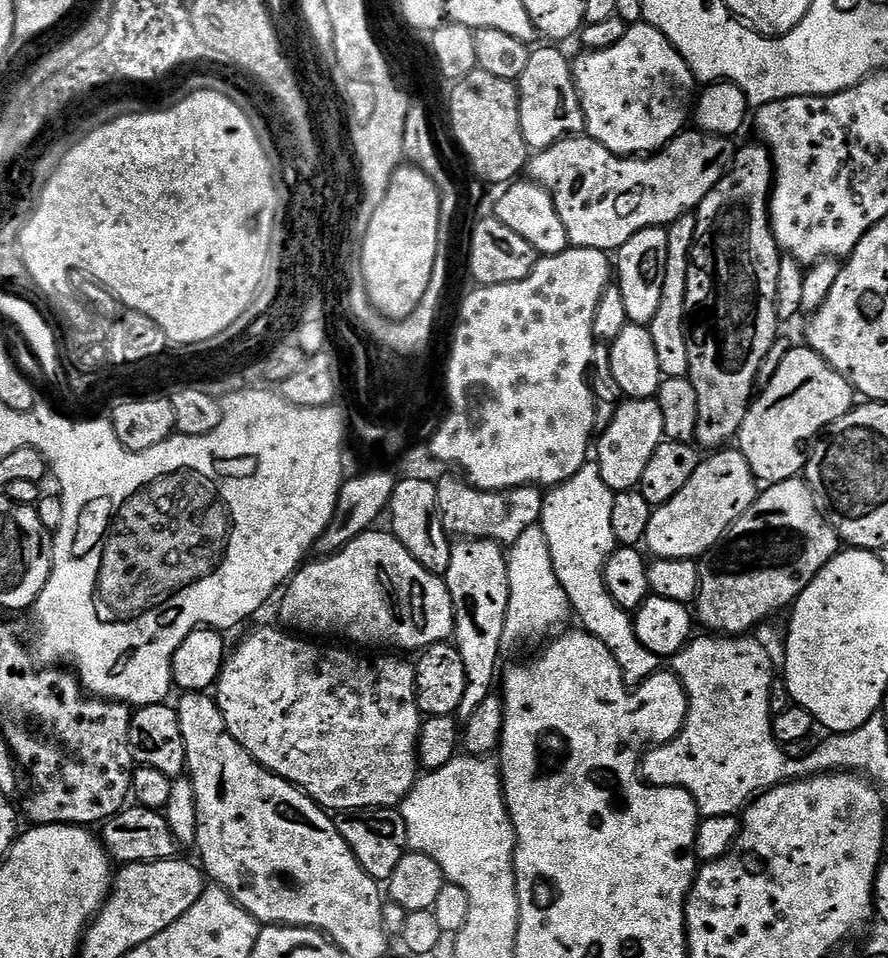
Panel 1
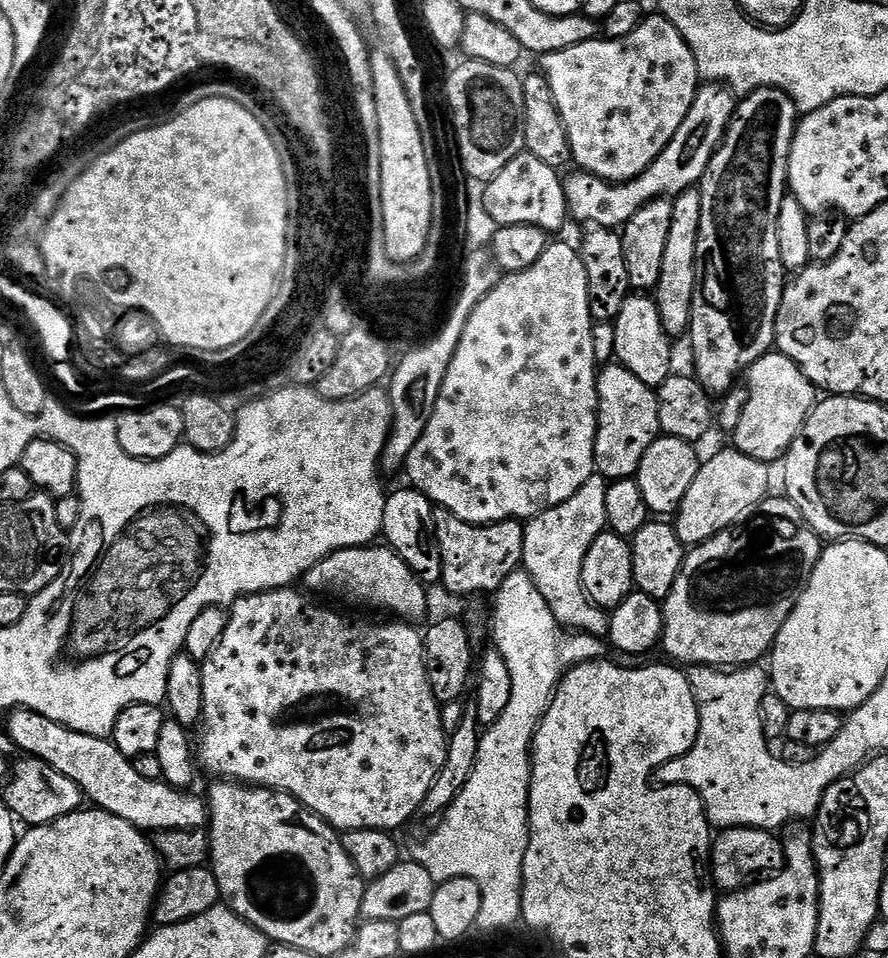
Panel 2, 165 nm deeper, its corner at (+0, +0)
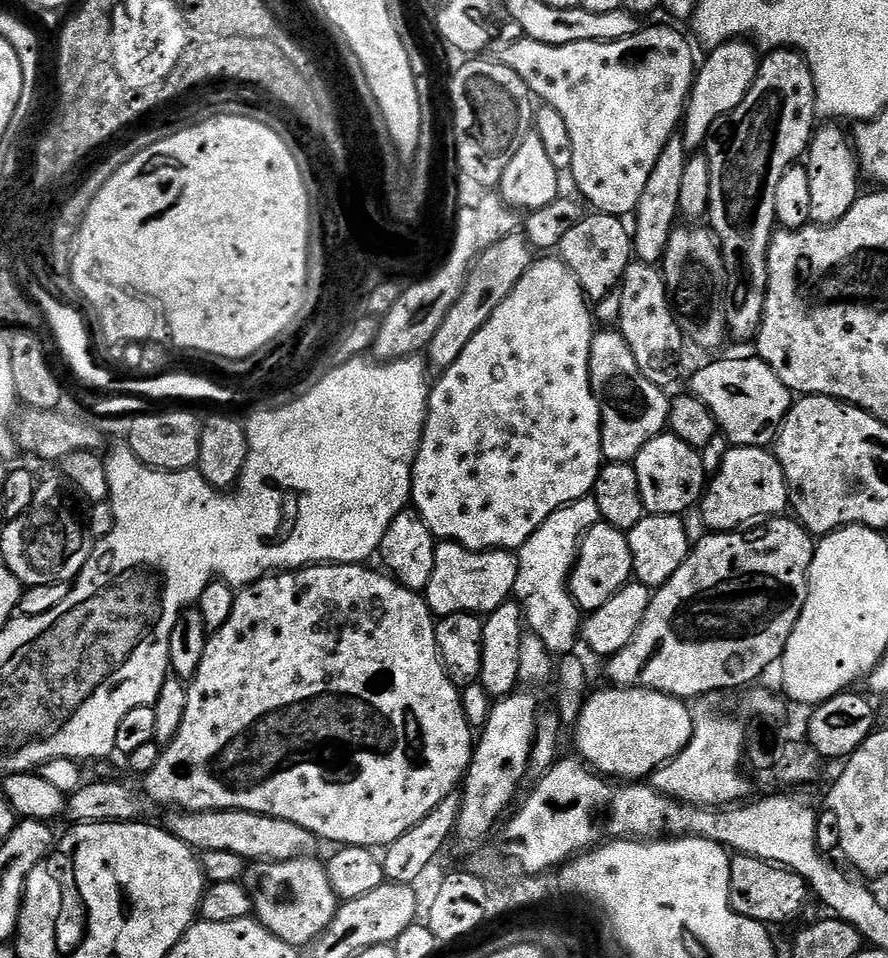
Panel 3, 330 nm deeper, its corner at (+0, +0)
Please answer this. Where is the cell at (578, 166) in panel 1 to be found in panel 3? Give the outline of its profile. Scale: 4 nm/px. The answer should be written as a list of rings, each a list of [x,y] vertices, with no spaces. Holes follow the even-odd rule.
[[[737,38],[711,49],[704,64],[702,60],[692,82],[692,92],[688,96],[682,121],[684,144],[689,150],[703,149],[704,141],[707,140],[714,122],[718,122],[718,118],[734,110],[734,106],[738,106],[738,102],[746,98],[756,77],[756,71],[760,68],[761,57],[756,56],[755,50],[757,51],[747,39]]]

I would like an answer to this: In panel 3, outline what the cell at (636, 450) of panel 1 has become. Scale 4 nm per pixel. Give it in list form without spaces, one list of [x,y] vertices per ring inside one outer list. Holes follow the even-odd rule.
[[[600,330],[592,337],[590,346],[590,382],[592,392],[600,407],[600,437],[604,460],[608,462],[632,462],[636,455],[650,442],[650,438],[661,435],[668,426],[668,406],[670,396],[665,389],[659,388],[642,370],[638,370],[638,362],[634,362],[634,350],[626,342],[624,335],[618,330]]]

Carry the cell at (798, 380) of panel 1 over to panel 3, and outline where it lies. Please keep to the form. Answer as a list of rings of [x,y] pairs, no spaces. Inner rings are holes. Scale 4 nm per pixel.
[[[716,360],[700,368],[692,376],[691,395],[696,396],[714,414],[717,429],[729,445],[742,448],[763,448],[775,441],[788,409],[794,403],[794,393],[774,374],[766,361]]]

